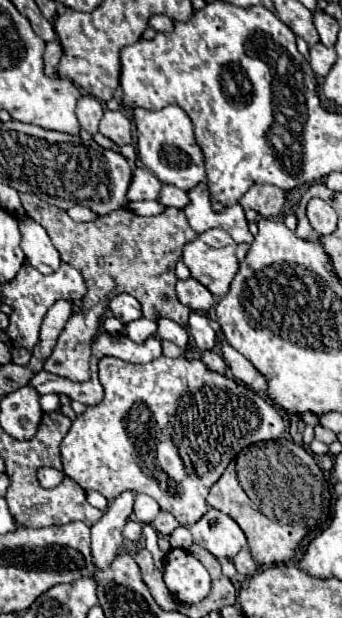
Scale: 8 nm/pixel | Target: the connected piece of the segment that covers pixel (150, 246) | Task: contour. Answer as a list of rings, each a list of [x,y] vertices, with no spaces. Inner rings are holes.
[[[20,194],[20,202],[26,216],[48,232],[54,248],[60,252],[60,258],[80,270],[88,288],[82,298],[80,314],[74,314],[68,320],[52,356],[44,362],[48,372],[78,382],[90,378],[90,344],[98,334],[100,318],[108,310],[110,300],[122,292],[134,296],[142,304],[144,318],[152,322],[170,318],[176,324],[186,326],[190,308],[180,304],[176,298],[174,284],[178,278],[174,274],[174,266],[182,258],[184,244],[196,240],[198,234],[190,228],[180,208],[166,208],[154,218],[144,218],[128,208],[120,208],[94,222],[80,224],[74,222],[66,210],[58,210],[58,206],[50,206],[34,194]]]

